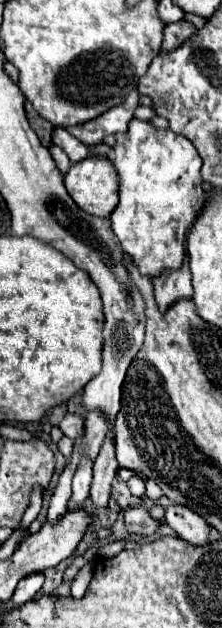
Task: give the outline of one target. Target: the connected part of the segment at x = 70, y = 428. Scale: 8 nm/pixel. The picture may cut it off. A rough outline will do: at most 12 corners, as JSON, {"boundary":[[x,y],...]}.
{"boundary":[[67,414],[59,428],[69,438],[83,434],[81,414]]}

